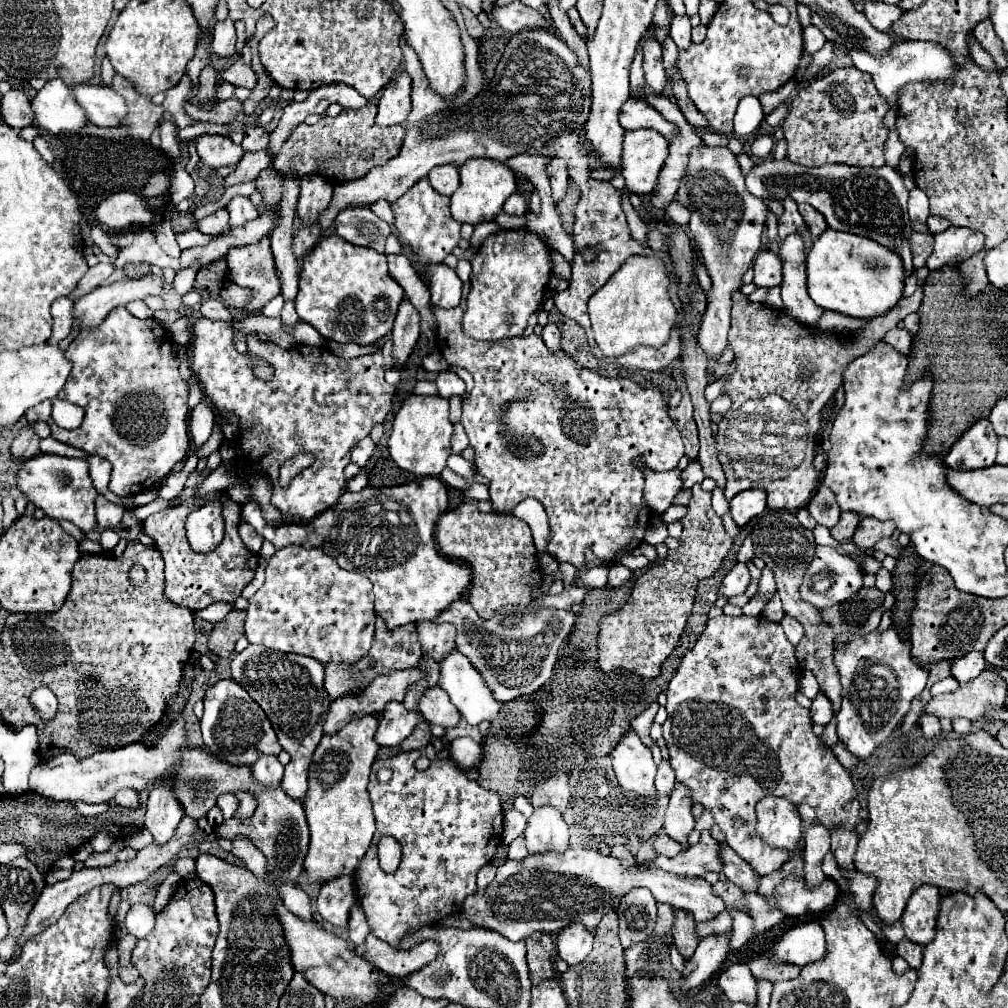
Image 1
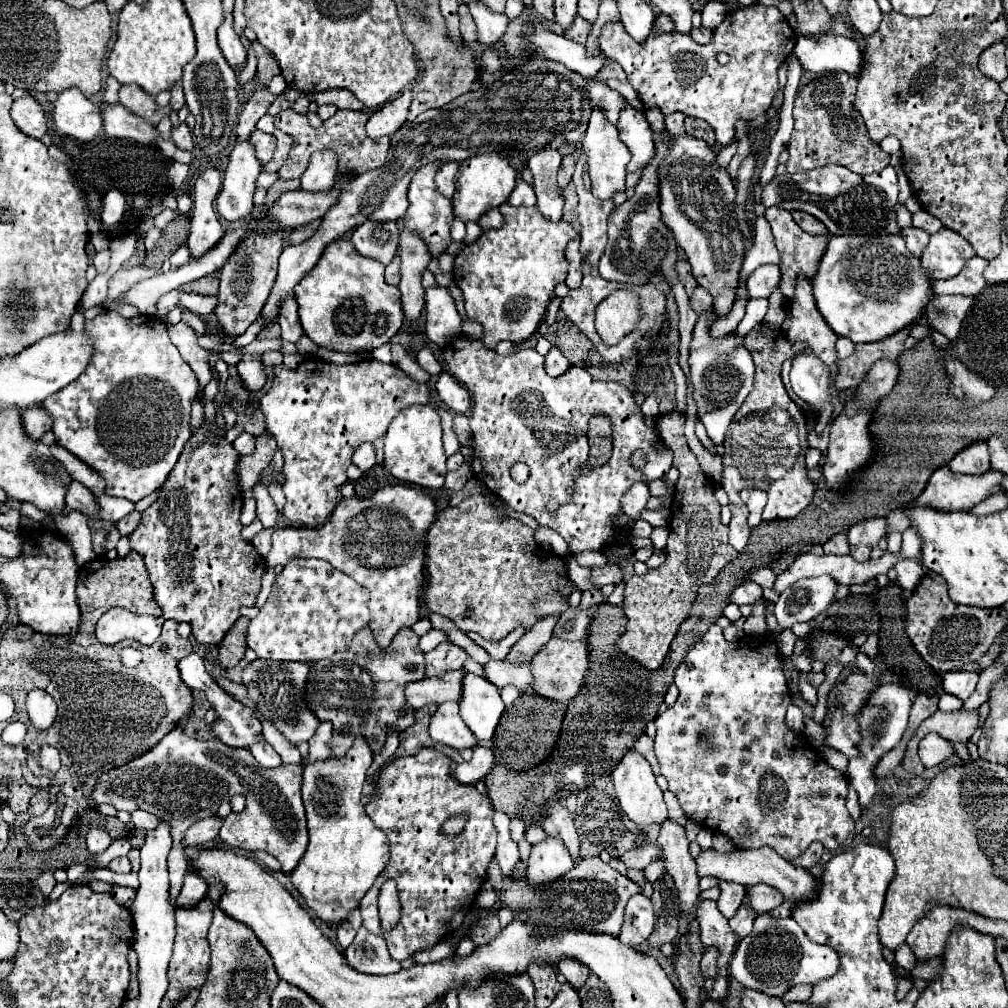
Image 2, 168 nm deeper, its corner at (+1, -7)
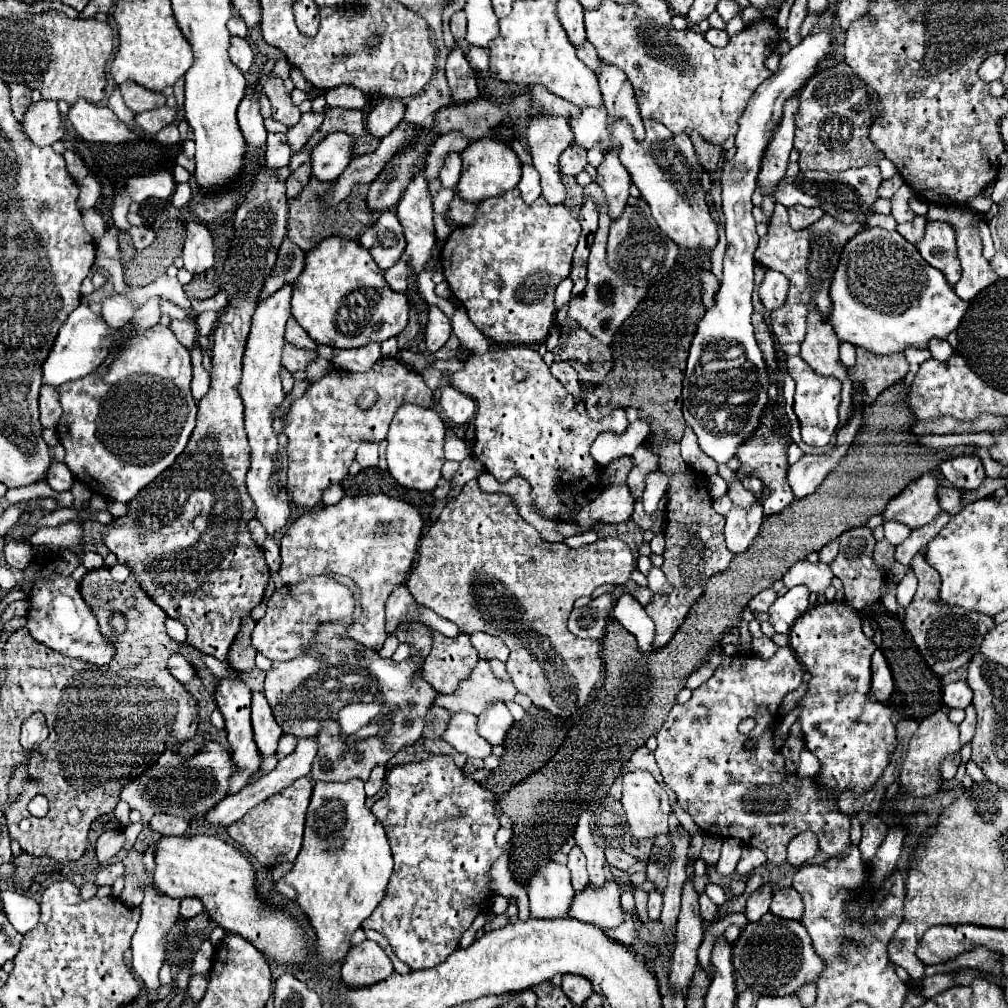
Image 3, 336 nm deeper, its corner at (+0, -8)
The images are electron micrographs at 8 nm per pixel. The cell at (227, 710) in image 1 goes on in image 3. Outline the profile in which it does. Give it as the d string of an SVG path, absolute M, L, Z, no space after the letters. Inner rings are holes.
M176 653L176 655L172 655L172 659L168 661L168 671L180 681L180 683L190 683L192 679L194 679L194 675L196 675L196 669L184 659L184 655L180 655L180 653Z

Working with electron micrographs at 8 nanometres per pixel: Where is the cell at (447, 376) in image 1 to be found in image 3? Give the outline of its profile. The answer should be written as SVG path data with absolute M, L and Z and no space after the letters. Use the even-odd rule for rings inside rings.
M446 385L442 387L440 391L440 405L444 409L444 413L448 415L448 419L456 425L462 425L462 423L468 423L476 411L476 405L474 405L474 399L470 399L468 395L460 393L458 389Z

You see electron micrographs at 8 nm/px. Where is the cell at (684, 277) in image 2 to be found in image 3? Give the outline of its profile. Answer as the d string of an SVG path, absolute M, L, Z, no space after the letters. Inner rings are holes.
M702 269L702 271L700 271L700 277L702 277L702 279L700 279L702 303L704 303L704 307L708 309L708 307L712 307L712 303L714 303L714 295L716 295L720 283L718 283L716 277L712 275L712 271L708 271L708 269Z

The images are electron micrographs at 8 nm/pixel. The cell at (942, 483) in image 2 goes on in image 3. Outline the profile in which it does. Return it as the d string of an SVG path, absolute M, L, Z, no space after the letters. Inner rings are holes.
M934 473L922 475L916 483L906 487L906 491L902 491L902 495L898 495L890 501L890 507L886 507L882 517L886 521L892 519L892 521L906 523L910 529L922 527L922 525L934 521L942 513L940 499L938 499L940 487L942 485Z

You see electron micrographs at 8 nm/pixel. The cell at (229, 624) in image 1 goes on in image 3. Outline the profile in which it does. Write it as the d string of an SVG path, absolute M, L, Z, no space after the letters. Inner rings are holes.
M246 617L246 619L240 623L240 633L236 635L236 639L234 639L232 647L230 647L228 663L230 663L230 667L234 667L238 673L254 669L256 649L254 649L252 643L250 643L250 633L252 633L254 625L256 625L256 621L254 621L252 617Z

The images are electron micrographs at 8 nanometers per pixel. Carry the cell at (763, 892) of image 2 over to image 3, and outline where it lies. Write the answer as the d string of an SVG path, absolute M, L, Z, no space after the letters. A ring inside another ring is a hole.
M792 887L776 889L774 895L772 895L770 913L776 915L776 917L798 921L802 917L802 899L800 899L798 891L794 891Z

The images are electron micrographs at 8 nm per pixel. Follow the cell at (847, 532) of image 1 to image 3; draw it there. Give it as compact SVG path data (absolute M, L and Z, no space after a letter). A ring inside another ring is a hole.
M830 541L828 545L824 545L820 551L818 551L818 555L820 555L820 561L822 563L832 563L834 559L836 559L836 555L838 555L838 541Z

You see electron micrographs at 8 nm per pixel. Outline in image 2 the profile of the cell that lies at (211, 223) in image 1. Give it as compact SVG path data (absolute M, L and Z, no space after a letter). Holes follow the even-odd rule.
M215 168L203 170L195 182L193 216L187 238L187 248L191 252L191 258L201 258L225 234L213 210L213 200L219 194L219 186L221 186L221 174Z

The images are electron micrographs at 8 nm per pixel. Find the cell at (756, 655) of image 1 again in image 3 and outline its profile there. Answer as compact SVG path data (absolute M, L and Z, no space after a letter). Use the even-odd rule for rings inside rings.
M714 643L714 647L708 649L706 657L702 659L702 663L700 663L698 667L710 665L712 653L718 653L720 659L722 659L722 663L720 663L720 665L716 667L716 671L714 671L714 675L712 675L708 681L704 681L698 689L692 691L692 697L688 699L688 703L684 703L684 705L674 705L674 707L670 709L670 713L668 713L668 717L666 717L666 721L664 721L664 725L662 725L660 731L656 733L656 737L658 737L656 761L658 761L658 767L660 767L660 771L662 771L664 783L666 783L666 785L676 793L676 797L678 797L678 805L680 805L686 813L690 813L692 819L694 819L694 823L696 823L704 833L708 833L708 835L724 835L724 829L742 829L742 831L746 831L748 837L746 837L746 839L740 839L740 841L742 841L744 845L748 845L748 847L762 849L772 865L782 865L782 863L786 861L786 847L788 847L790 839L796 837L796 835L802 833L802 831L814 831L814 833L818 835L820 849L822 849L828 857L844 855L844 853L846 853L846 847L850 847L850 817L844 815L842 811L838 811L834 791L832 791L832 789L826 789L826 787L824 787L824 791L822 791L822 785L816 783L816 777L798 777L796 773L788 773L788 769L786 769L786 759L784 759L784 757L780 755L780 751L774 747L774 725L776 725L778 719L780 719L780 713L778 713L780 703L782 703L782 699L786 697L786 693L794 691L794 689L802 683L802 667L800 667L796 655L792 653L790 647L780 647L778 653L776 653L772 659L764 661L764 659L760 659L760 657L754 655L754 653L750 653L750 655L740 655L740 653L738 653L738 655L726 655L724 651L720 653L720 643ZM746 717L756 719L756 727L754 727L754 731L750 733L750 737L738 733L738 723L740 723L742 719L746 719ZM750 739L756 743L754 749L746 749L746 741L750 741Z

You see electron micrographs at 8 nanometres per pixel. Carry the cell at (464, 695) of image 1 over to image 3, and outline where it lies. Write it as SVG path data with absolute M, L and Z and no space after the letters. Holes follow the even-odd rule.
M494 701L480 717L478 717L478 735L484 737L490 745L502 745L506 731L514 723L510 711L504 703Z

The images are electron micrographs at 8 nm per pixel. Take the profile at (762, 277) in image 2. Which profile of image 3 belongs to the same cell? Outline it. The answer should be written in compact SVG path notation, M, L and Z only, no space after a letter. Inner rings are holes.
M766 269L764 279L760 283L760 289L758 289L764 307L768 311L774 311L776 307L780 307L786 299L786 291L788 291L788 279L778 271Z

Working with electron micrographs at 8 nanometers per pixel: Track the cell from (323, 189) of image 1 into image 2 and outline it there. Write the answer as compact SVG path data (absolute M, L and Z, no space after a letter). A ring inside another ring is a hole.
M323 150L323 152L313 154L305 174L301 176L301 188L309 192L329 190L337 174L337 162L339 158L333 150Z

